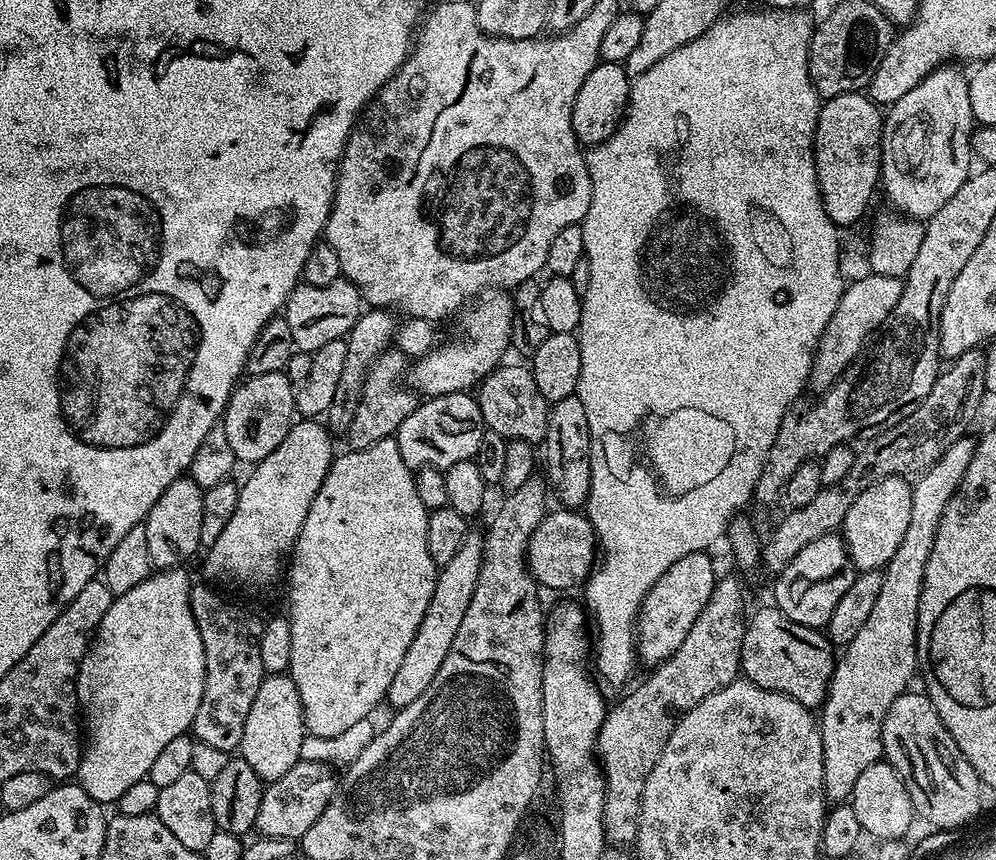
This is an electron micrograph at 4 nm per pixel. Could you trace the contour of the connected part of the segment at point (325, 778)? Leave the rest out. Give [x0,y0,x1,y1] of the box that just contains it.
[255,758,338,842]

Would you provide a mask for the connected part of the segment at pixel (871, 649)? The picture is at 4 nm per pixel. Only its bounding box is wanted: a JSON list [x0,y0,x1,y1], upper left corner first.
[818,434,978,802]

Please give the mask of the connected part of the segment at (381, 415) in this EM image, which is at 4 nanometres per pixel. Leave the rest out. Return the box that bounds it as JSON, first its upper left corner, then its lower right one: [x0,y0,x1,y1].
[346,346,418,449]

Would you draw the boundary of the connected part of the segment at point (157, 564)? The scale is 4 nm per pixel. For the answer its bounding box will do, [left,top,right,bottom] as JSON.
[144,476,205,569]

